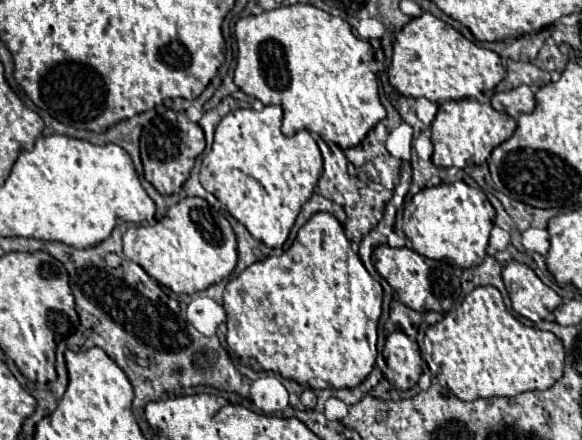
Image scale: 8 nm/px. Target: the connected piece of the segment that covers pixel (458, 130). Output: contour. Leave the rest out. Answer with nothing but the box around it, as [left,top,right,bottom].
[431,98,517,167]

